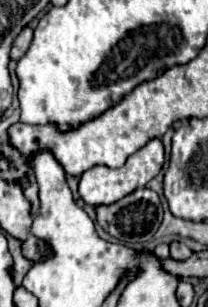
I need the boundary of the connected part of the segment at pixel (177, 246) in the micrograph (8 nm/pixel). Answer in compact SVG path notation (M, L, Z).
M172 242L170 244L170 258L174 258L174 260L188 260L190 256L192 256L192 250L186 244L182 244L182 242Z

